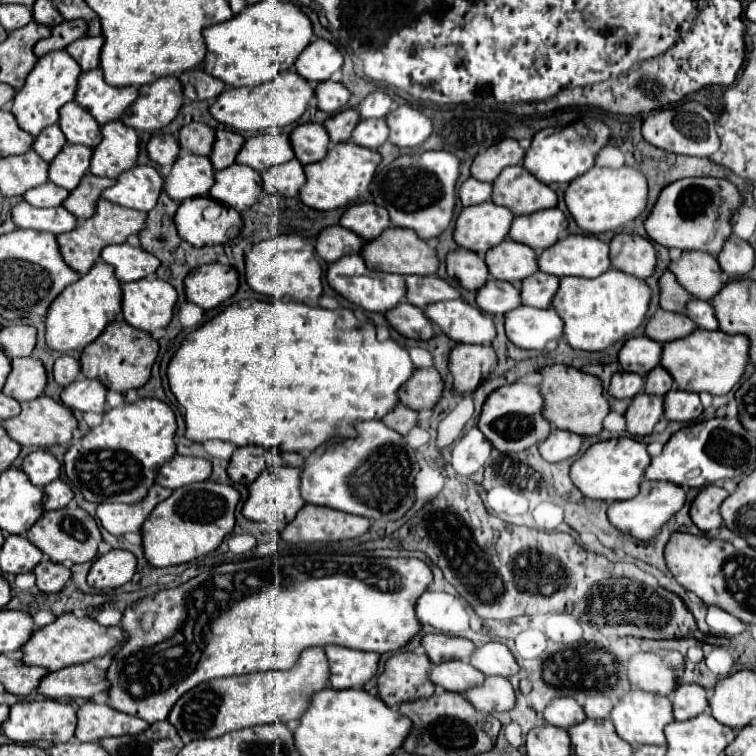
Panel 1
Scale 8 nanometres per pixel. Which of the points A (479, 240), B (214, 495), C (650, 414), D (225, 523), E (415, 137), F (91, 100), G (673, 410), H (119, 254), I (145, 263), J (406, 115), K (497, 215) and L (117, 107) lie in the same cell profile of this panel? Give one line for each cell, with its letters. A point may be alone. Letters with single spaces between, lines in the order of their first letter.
A K
B D
C
E J
F L
G
H I

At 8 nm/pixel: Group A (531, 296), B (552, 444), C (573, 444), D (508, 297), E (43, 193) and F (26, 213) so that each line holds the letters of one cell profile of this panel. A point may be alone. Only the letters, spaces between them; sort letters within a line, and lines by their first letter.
A
B C
D
E
F

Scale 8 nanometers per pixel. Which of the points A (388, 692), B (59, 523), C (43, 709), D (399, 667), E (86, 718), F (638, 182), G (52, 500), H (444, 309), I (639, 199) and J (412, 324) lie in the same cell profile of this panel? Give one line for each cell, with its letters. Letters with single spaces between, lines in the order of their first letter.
A D
B
C
E
F I
G
H
J

